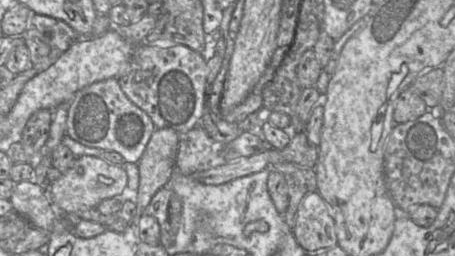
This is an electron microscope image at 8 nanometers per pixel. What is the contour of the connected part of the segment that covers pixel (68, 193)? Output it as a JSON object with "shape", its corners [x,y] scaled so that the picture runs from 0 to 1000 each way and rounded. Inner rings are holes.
{"shape":[[[178,609],[114,719],[110,777],[130,828],[167,832],[211,813],[231,777],[275,758],[279,707],[273,648],[244,641],[218,613]]]}

